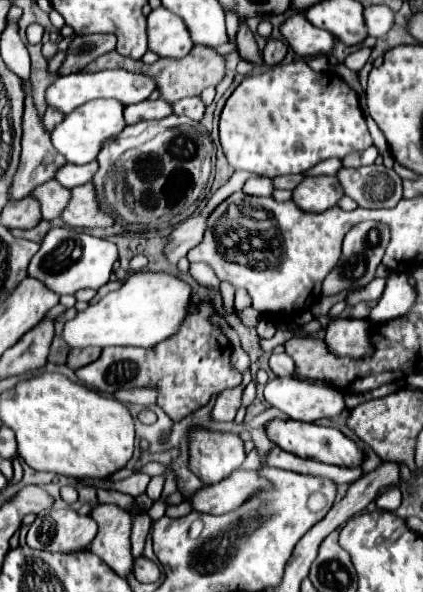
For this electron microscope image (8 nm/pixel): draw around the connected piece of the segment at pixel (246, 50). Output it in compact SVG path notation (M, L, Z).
M241 24L239 26L239 34L237 34L237 52L241 58L253 62L253 64L263 64L263 58L261 58L261 52L257 48L257 42L255 42L255 36L253 32Z

